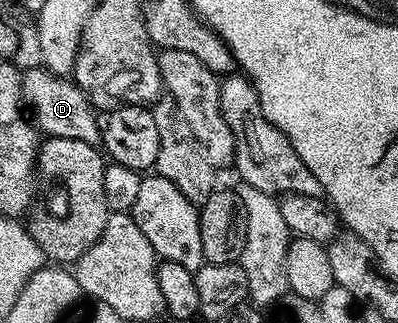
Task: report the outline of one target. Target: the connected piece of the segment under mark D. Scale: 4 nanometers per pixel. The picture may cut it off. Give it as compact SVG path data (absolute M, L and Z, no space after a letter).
M36 65L31 72L23 75L23 97L29 104L36 128L44 136L53 139L69 137L73 141L99 143L99 119L96 108L91 106L90 99L79 88L79 84L70 78L54 75L46 67Z

